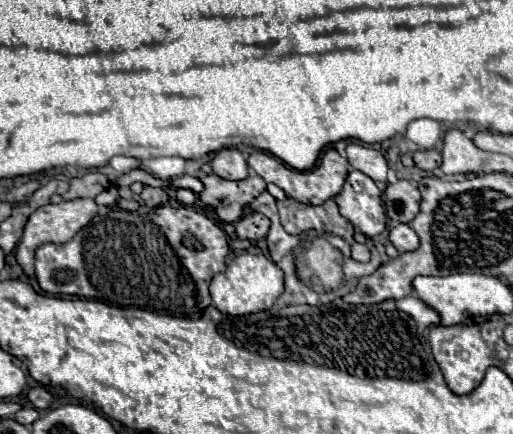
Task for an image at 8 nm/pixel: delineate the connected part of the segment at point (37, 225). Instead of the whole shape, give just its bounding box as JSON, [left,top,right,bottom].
[16,198,98,276]

